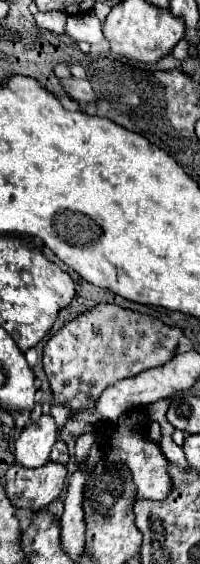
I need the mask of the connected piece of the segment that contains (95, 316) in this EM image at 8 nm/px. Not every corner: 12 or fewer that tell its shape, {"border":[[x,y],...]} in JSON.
{"border":[[99,304],[45,344],[53,400],[93,408],[183,332]]}

